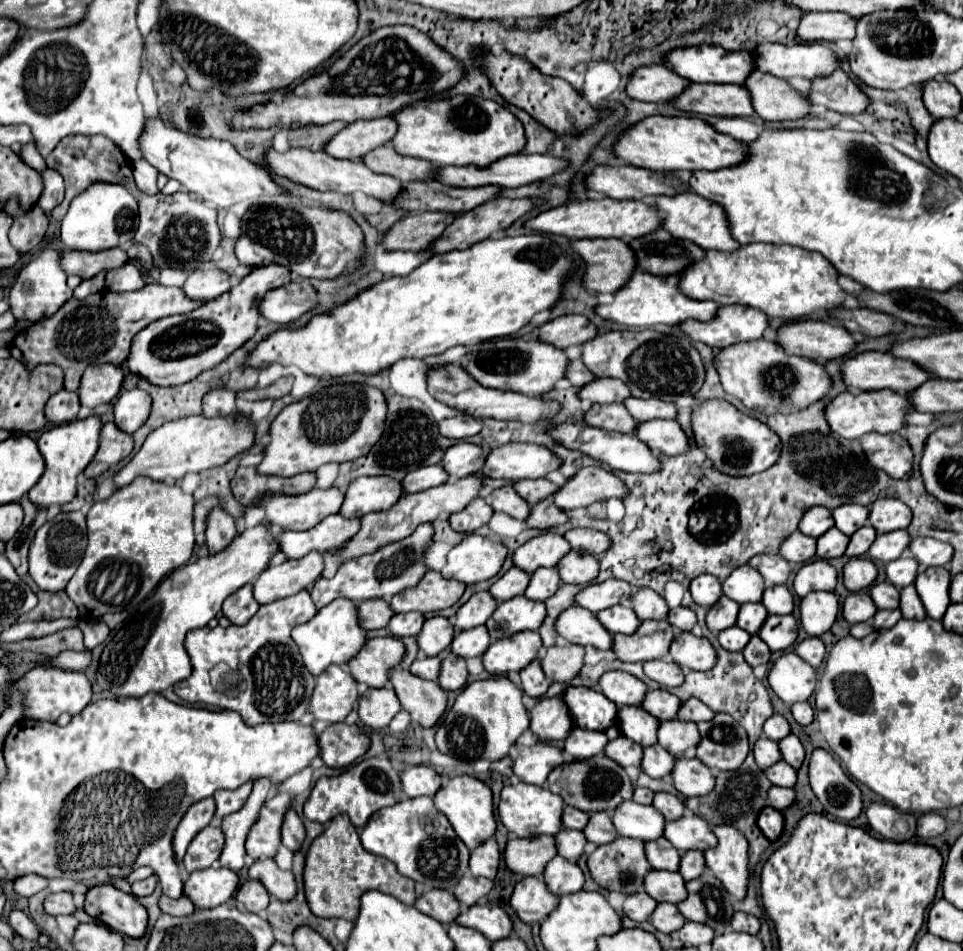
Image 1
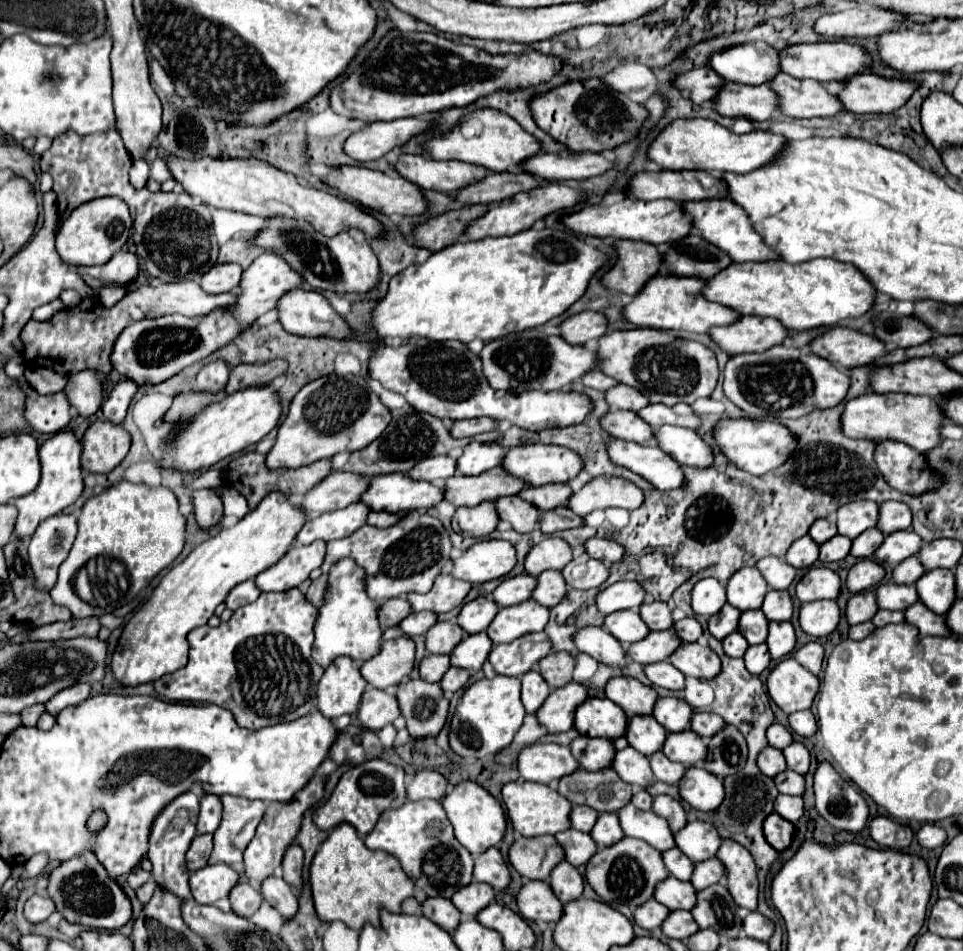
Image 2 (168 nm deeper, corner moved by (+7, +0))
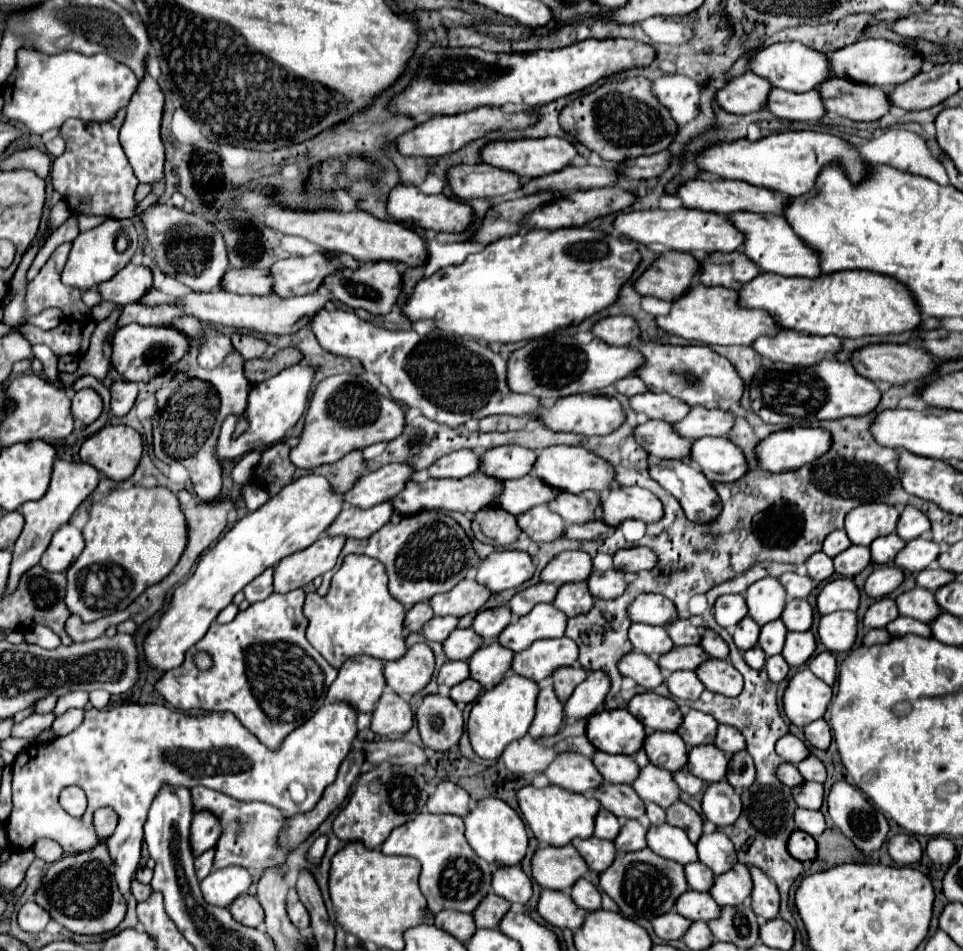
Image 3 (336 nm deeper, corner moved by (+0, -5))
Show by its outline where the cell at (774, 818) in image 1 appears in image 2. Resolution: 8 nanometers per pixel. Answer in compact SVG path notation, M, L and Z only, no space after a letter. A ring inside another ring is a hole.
M773 813L771 817L767 817L765 821L765 837L769 841L769 845L777 851L785 851L795 835L795 825L785 821L783 817L779 817L777 813Z

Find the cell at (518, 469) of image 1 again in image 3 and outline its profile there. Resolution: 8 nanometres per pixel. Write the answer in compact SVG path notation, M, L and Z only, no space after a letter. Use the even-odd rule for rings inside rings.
M578 446L544 448L532 466L532 474L540 476L542 482L548 482L548 486L552 486L556 490L566 490L572 494L580 494L584 490L600 492L600 490L608 488L610 482L614 480L612 478L612 466L608 466L608 462L604 462L600 456L596 456L584 448L578 448Z

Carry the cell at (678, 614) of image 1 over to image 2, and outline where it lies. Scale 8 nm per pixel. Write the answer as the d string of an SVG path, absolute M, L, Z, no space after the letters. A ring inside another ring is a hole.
M685 617L681 621L675 621L675 631L685 643L695 643L703 635L703 627L693 617Z

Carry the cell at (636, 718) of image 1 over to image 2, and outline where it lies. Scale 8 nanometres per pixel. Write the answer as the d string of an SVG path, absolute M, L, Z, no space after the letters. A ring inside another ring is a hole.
M633 717L627 725L625 737L633 749L651 757L653 753L661 751L667 731L657 723L655 717Z

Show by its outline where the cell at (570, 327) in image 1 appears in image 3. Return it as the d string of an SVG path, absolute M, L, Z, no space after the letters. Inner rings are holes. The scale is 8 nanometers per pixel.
M608 316L598 320L592 326L594 338L610 344L610 346L628 346L634 338L638 338L640 328L628 316Z

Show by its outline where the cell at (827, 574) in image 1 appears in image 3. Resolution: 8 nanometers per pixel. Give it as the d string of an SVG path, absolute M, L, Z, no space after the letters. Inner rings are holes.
M838 578L824 584L816 596L816 606L820 614L830 614L836 610L858 610L860 592L850 578Z

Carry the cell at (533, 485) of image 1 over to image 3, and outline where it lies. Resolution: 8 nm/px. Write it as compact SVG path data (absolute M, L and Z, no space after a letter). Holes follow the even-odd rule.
M560 492L552 502L548 502L548 508L556 512L566 524L584 524L596 518L600 498L596 492Z

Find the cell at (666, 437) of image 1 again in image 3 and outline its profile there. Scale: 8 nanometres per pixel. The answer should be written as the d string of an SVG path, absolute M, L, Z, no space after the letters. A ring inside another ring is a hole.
M698 438L692 442L690 460L700 466L710 482L734 482L746 472L746 460L728 438Z

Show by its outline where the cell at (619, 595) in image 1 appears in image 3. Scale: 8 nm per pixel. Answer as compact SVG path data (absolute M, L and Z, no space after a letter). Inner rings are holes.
M642 592L634 598L634 602L628 606L628 618L632 622L644 622L652 626L668 626L674 618L674 604L654 592Z

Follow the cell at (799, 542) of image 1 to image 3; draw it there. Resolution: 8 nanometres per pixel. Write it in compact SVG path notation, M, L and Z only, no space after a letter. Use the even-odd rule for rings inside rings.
M822 550L820 552L814 552L808 560L806 560L806 568L808 568L808 576L814 580L814 582L822 582L826 580L828 576L832 576L834 568L832 568L832 558L826 556Z

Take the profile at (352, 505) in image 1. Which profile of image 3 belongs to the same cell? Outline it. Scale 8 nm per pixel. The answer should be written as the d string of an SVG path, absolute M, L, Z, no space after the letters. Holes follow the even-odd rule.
M472 472L470 476L464 476L460 480L434 480L428 478L426 482L408 482L404 486L404 490L400 494L396 494L396 498L392 498L392 506L394 512L400 516L412 516L418 514L422 510L458 510L458 512L476 512L484 506L492 504L492 498L496 498L496 494L500 494L500 480L496 478L488 478L480 472Z

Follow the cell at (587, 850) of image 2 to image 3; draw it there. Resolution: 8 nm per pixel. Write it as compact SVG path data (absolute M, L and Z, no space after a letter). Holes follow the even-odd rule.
M574 838L572 846L580 852L580 856L586 860L588 868L592 872L602 872L612 864L612 858L616 856L616 848L612 846L612 842L608 840L600 840L600 838Z

